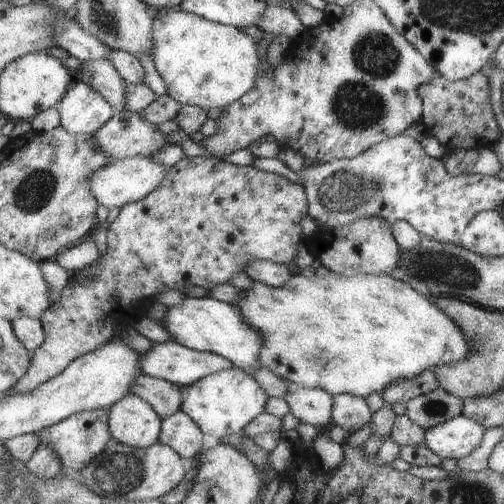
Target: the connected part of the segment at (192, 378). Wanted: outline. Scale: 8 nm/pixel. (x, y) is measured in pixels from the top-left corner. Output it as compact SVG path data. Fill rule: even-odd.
M168 340L161 343L153 343L152 348L142 356L140 374L151 376L152 378L166 380L170 384L177 384L179 387L188 387L193 382L199 381L208 374L234 368L236 364L231 359L224 358L224 355L216 353L190 350L187 346L182 346L179 342Z

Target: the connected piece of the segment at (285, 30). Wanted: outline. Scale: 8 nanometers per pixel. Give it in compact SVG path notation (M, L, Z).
M267 4L258 28L266 35L288 36L292 41L306 30L296 12L272 4Z

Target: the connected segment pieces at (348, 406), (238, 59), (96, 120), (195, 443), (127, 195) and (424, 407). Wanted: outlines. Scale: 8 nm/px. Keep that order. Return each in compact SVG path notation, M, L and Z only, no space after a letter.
M348 393L336 394L333 399L332 420L346 432L353 433L371 422L373 412L362 396Z
M178 9L160 11L154 22L155 48L152 58L156 70L167 86L167 94L181 105L194 105L210 110L223 108L243 97L256 84L259 64L263 56L259 53L259 42L238 27L217 23L200 15Z
M75 82L58 105L62 126L75 133L97 133L115 116L115 106L88 82Z
M176 411L163 419L158 441L171 446L182 458L198 456L202 452L203 440L203 430L188 414Z
M148 157L116 160L110 166L106 166L94 174L92 192L96 194L98 202L109 210L113 210L116 206L123 209L128 203L139 201L161 186L164 178L167 177L168 170L169 168L164 168L164 164L160 166L160 162L156 162L156 160L152 162L152 158Z
M438 388L412 397L405 405L405 415L427 431L456 415L462 415L465 403L460 397Z

